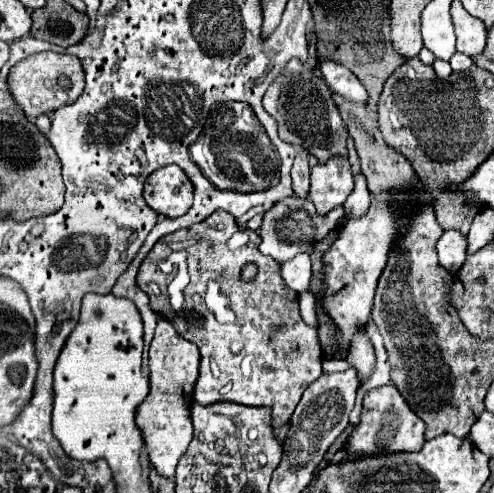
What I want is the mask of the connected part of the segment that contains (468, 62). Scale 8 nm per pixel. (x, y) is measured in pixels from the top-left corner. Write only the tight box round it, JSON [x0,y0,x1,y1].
[450,52,474,72]

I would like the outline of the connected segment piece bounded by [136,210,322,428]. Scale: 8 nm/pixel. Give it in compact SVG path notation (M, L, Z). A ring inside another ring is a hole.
M216 210L200 224L216 226L196 224L155 244L138 270L136 284L150 296L152 310L162 318L168 318L176 332L200 350L200 376L194 386L194 402L202 406L214 402L266 406L272 410L272 428L280 428L290 422L304 388L322 374L318 330L302 320L298 312L298 294L280 278L278 262L258 250L260 236L256 232L249 229L238 231L232 214L224 210ZM202 246L212 248L204 250L212 258L212 272L200 272ZM186 249L188 274L190 278L200 277L200 280L188 280L190 288L182 290L182 287L171 285L178 270L175 264L173 271L165 274L158 270L156 262L166 260L172 252ZM246 264L254 264L258 270L252 280L242 278ZM166 290L182 292L182 298L172 304Z

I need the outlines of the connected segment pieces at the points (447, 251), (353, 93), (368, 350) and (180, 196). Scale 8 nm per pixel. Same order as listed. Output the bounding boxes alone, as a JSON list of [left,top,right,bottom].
[[438,230,468,272],[320,60,366,102],[348,330,376,380],[144,166,194,218]]

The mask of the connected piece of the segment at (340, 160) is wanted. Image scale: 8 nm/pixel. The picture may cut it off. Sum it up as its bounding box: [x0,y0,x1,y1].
[308,156,354,214]

